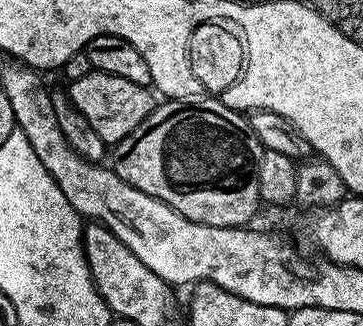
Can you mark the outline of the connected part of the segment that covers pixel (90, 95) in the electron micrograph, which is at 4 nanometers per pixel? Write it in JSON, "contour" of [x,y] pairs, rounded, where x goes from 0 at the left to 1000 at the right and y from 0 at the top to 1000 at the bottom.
{"contour":[[[251,215],[242,233],[220,233],[220,245],[193,252],[187,285],[209,344],[220,344],[220,356],[253,380],[264,417],[295,442],[342,429],[342,417],[366,405],[430,322],[427,291],[405,267],[364,258],[364,245],[342,245],[331,233],[298,233],[273,215]]]}

